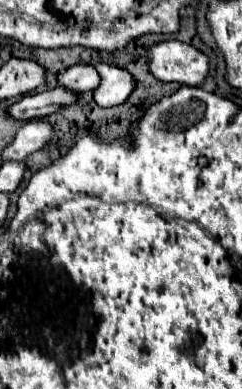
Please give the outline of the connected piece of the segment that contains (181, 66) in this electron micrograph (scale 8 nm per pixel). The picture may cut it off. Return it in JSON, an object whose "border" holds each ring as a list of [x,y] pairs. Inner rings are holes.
{"border":[[[163,41],[147,49],[147,69],[157,81],[195,87],[205,79],[209,59],[187,43]]]}

